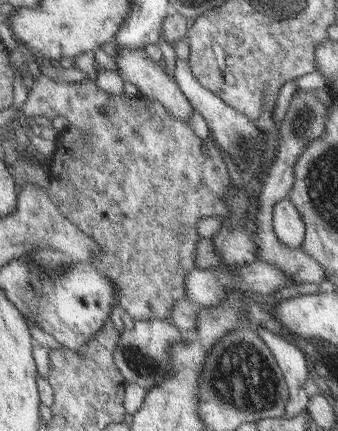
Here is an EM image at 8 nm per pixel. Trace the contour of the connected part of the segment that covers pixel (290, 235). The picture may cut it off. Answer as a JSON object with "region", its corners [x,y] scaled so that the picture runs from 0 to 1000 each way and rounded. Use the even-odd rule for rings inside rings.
{"region":[[[843,457],[817,469],[805,483],[805,527],[846,573],[891,575],[902,548],[902,522],[891,501],[879,501],[879,490],[867,483],[867,471]]]}

